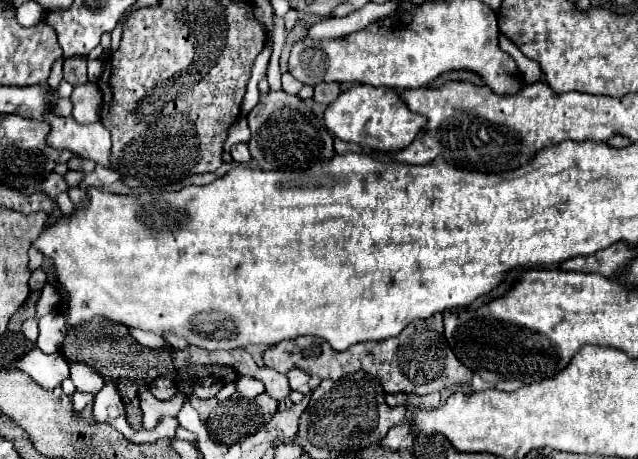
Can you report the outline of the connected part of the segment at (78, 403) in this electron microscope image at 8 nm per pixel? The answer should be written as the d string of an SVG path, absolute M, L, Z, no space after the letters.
M75 392L75 394L77 394L77 396L73 396L73 412L75 412L75 416L79 416L79 414L83 412L83 408L93 402L93 396L91 396L91 394L81 396L81 392Z

